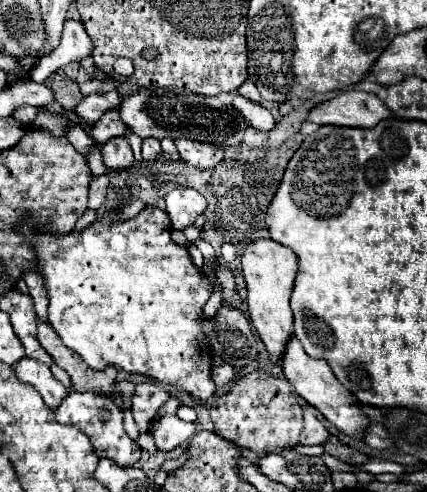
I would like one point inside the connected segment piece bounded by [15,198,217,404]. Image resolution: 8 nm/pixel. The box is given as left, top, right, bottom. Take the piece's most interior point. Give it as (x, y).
(121, 292)

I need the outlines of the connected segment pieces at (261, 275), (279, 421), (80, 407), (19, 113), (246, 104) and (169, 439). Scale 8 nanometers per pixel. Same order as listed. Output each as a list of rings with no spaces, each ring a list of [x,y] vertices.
[[[261,238],[245,246],[241,256],[243,278],[247,282],[247,306],[249,318],[261,336],[271,360],[277,362],[281,358],[281,350],[285,350],[285,342],[293,334],[293,314],[289,308],[289,294],[297,276],[297,256],[289,246],[281,246],[271,238]]]
[[[263,370],[235,378],[227,394],[215,396],[209,408],[209,416],[217,436],[257,454],[281,452],[289,450],[293,444],[299,444],[299,436],[305,424],[303,406],[297,402],[297,394],[293,392],[291,384]]]
[[[71,390],[67,398],[61,402],[61,406],[55,410],[55,416],[59,424],[77,426],[83,434],[87,434],[99,458],[109,458],[113,462],[119,462],[119,466],[135,466],[135,462],[141,456],[141,448],[137,446],[135,440],[127,436],[123,428],[123,410],[107,394]]]
[[[19,106],[17,110],[15,110],[15,118],[21,122],[21,124],[25,124],[25,126],[29,126],[29,122],[33,122],[35,118],[37,118],[37,108],[35,106]]]
[[[233,94],[233,108],[237,108],[251,126],[257,126],[261,130],[271,130],[275,126],[275,120],[273,120],[271,112],[267,108],[259,106],[257,102],[251,102],[247,98],[235,100],[235,94]]]
[[[161,416],[153,422],[153,438],[159,450],[173,450],[185,440],[193,438],[197,432],[197,422],[185,422],[177,416]]]

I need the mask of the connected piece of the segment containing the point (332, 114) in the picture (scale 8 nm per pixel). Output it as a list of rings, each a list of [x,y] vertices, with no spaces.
[[[361,90],[339,92],[335,98],[313,106],[307,114],[307,122],[361,128],[373,128],[383,118],[391,118],[389,110],[385,110],[385,102]]]

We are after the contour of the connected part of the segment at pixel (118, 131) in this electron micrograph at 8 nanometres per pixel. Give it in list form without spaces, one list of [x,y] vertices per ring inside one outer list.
[[[107,110],[91,128],[89,128],[89,136],[95,140],[95,142],[107,142],[109,138],[113,136],[123,136],[127,134],[125,130],[125,124],[121,122],[117,110]]]

